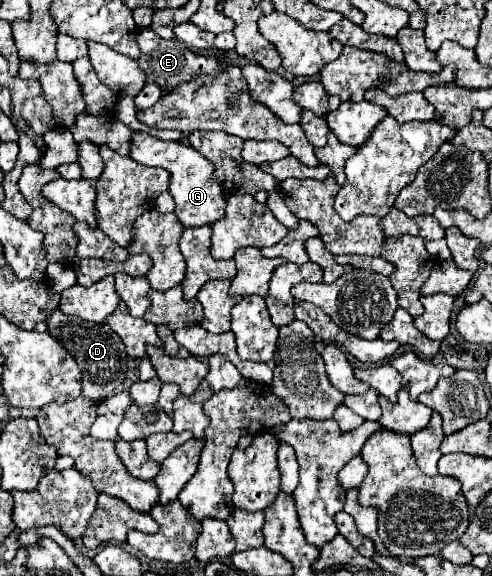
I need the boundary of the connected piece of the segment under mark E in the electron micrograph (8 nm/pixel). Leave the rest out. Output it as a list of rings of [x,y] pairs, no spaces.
[[[143,29],[137,37],[139,49],[141,49],[141,57],[139,57],[139,67],[145,71],[147,81],[149,83],[157,83],[163,91],[173,89],[179,83],[189,81],[195,75],[201,73],[217,73],[217,59],[215,57],[205,57],[205,55],[197,55],[193,53],[189,47],[185,47],[185,43],[177,41],[177,39],[161,39],[159,35],[155,35],[151,29]]]

